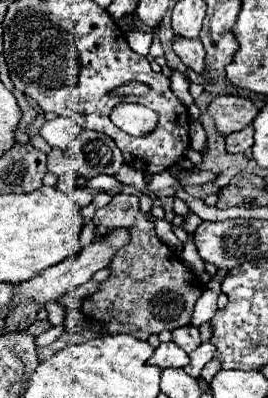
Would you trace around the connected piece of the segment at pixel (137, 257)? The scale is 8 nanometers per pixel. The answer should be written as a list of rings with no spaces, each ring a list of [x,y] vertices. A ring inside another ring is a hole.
[[[117,193],[113,197],[113,201],[101,209],[95,211],[95,237],[93,241],[101,241],[105,239],[111,231],[115,229],[129,229],[129,235],[131,235],[131,241],[127,245],[123,245],[115,257],[111,259],[109,263],[109,269],[111,269],[111,275],[109,279],[105,279],[101,285],[99,285],[99,291],[91,297],[87,297],[83,301],[83,313],[91,319],[91,321],[97,321],[105,327],[105,333],[129,333],[137,339],[143,339],[147,341],[149,335],[157,335],[161,333],[163,329],[167,331],[173,331],[177,327],[183,327],[183,325],[189,325],[189,319],[191,319],[191,313],[193,313],[193,307],[195,307],[195,301],[201,297],[203,293],[203,285],[199,285],[201,281],[183,265],[183,261],[179,259],[177,253],[171,253],[171,249],[159,241],[159,237],[155,235],[153,231],[153,225],[149,223],[149,219],[139,211],[139,199],[135,195],[127,195],[127,193]]]

